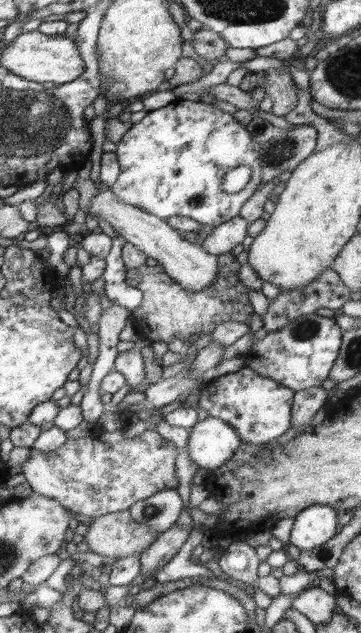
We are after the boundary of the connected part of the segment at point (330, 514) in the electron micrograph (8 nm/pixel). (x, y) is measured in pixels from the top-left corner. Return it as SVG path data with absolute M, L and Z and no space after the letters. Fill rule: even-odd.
M312 505L294 518L289 543L300 551L314 549L330 541L338 533L337 509L328 505Z

